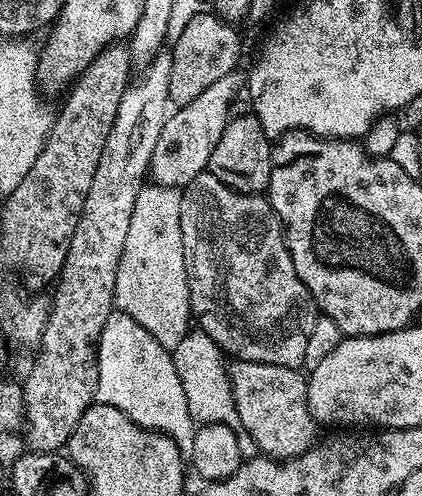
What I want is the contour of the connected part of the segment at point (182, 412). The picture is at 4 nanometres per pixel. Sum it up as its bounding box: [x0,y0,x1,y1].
[95,310,198,457]

